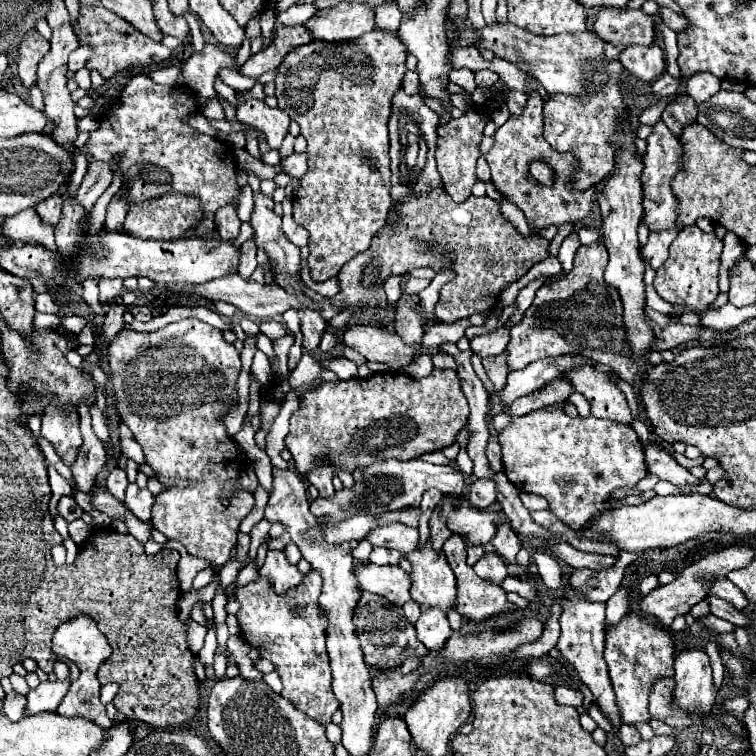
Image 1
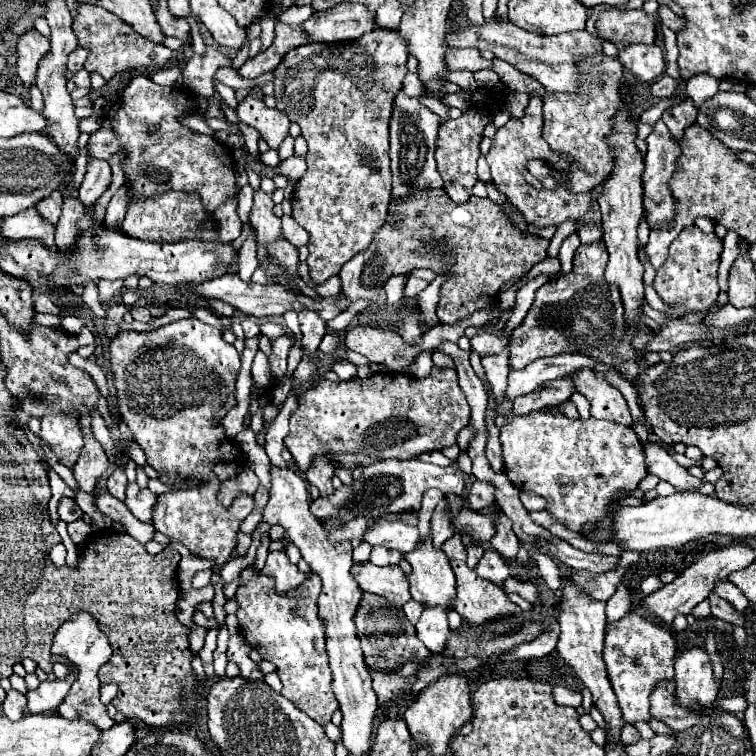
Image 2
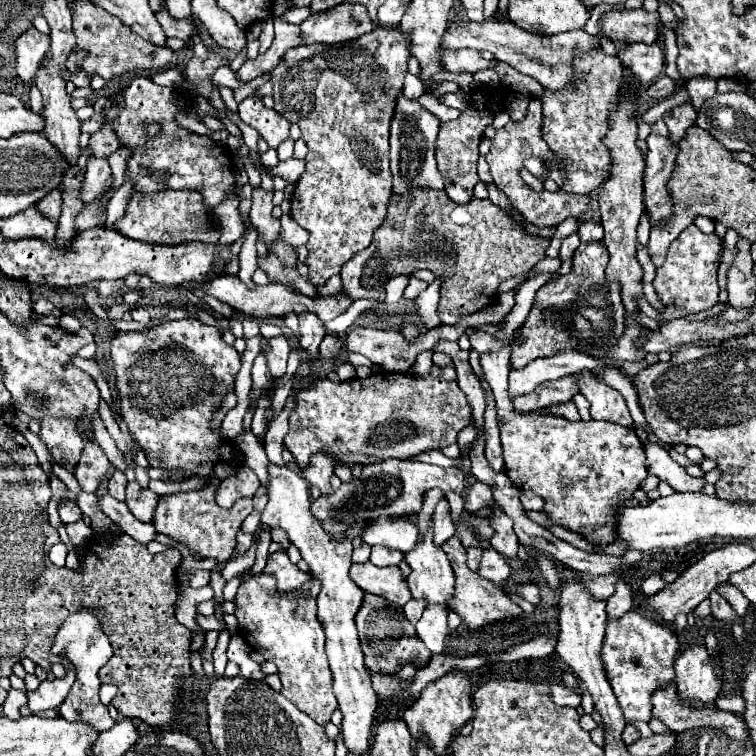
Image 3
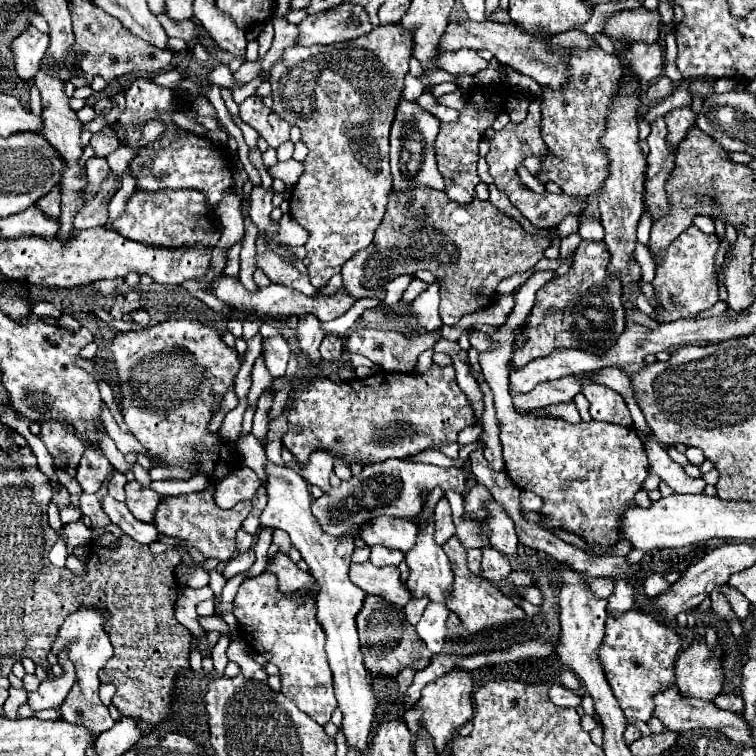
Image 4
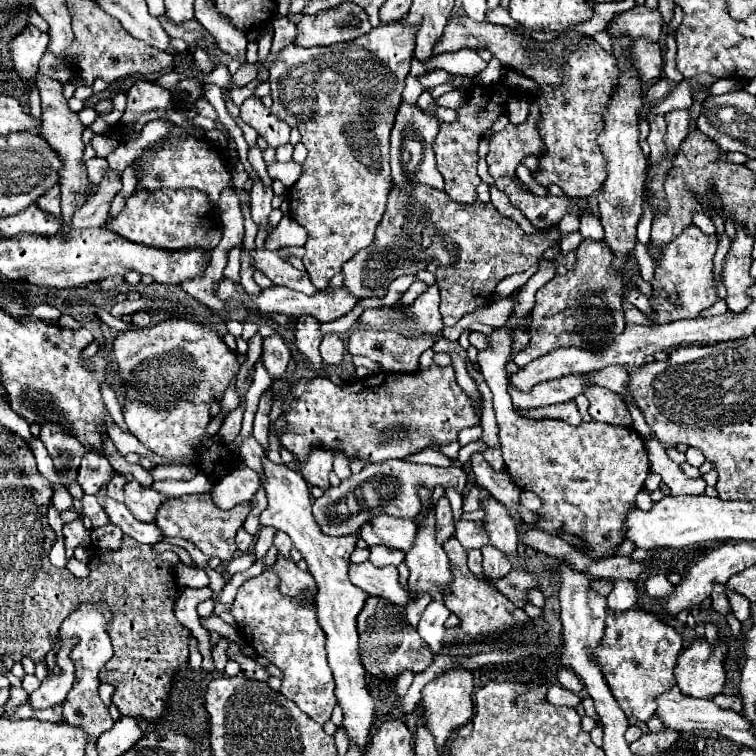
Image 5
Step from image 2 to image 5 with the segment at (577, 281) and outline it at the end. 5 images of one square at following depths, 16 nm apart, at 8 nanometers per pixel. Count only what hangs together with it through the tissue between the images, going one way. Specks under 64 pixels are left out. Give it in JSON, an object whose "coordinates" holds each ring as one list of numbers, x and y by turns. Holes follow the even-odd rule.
{"coordinates":[[582,240,576,250,576,266,564,274,554,276,536,292,536,304,530,314,530,328,526,330,530,342,526,348,514,352,512,362,524,368,528,362,550,354,554,348,590,348,590,352,602,352,618,334,624,332,624,308,622,308,622,284,620,276,608,272,612,254,606,244,594,240]]}

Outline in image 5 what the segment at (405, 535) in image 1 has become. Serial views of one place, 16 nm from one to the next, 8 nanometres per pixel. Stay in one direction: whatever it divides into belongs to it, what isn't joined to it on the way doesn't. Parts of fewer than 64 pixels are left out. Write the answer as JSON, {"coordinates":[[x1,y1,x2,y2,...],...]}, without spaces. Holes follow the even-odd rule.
{"coordinates":[[376,516,362,524,360,538,368,546,382,544,386,548,408,552,416,540,416,524,414,520,404,518,392,518,392,516]]}

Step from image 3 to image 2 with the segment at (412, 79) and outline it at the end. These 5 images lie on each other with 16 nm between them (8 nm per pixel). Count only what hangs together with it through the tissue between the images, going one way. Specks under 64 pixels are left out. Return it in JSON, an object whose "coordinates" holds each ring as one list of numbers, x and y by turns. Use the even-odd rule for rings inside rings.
{"coordinates":[[408,72,408,74,406,74,406,78,404,78,404,92,406,92,408,96,420,96,420,94,422,94,422,86,420,86,420,82,418,82,416,72]]}

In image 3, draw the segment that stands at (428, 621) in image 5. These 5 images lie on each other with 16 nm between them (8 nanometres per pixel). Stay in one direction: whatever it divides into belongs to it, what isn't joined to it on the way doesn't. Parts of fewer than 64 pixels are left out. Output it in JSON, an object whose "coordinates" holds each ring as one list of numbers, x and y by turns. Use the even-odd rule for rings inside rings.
{"coordinates":[[426,608,422,618,416,624,418,638,428,646,432,654,440,654,446,648,446,640,450,636,448,630,448,610,446,608]]}

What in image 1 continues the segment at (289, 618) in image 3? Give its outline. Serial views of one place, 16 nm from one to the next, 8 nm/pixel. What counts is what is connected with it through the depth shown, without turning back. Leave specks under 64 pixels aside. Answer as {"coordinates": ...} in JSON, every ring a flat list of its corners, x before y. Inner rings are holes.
{"coordinates":[[310,570,296,588,282,596,268,588,268,580,258,578,236,590,236,598,242,604,236,616,246,642,256,648,262,658,270,660,280,674,284,684,282,696,290,700,294,708,326,726,332,714,340,710,340,702,332,692,332,673,326,652,328,618,320,614,320,590,322,574,316,570]]}

